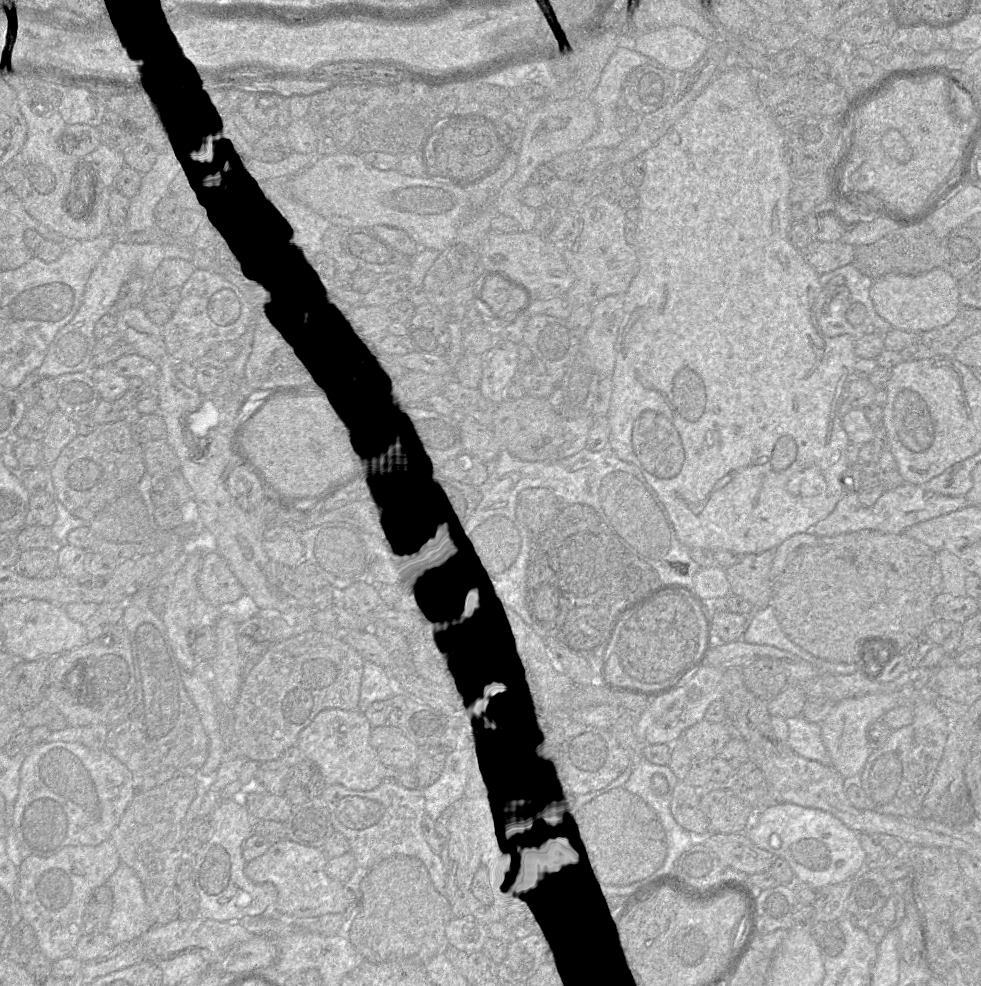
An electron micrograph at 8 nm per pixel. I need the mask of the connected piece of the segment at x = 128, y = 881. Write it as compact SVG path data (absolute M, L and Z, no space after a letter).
M120 862L116 871L108 879L107 884L113 894L113 906L105 933L113 939L115 945L139 938L153 926L152 921L149 920L140 879L132 868Z

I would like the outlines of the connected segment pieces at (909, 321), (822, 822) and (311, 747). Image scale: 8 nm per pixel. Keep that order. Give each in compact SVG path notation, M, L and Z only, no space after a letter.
M942 268L916 275L888 273L874 279L870 296L876 312L893 328L922 333L952 321L959 309L958 280Z
M779 803L763 810L756 819L752 816L744 832L759 848L784 858L794 872L796 881L815 887L843 882L857 876L866 867L866 855L860 844L859 833L821 809Z
M327 708L300 731L297 746L307 760L318 766L327 785L339 784L351 790L370 791L387 778L387 767L370 744L373 728L361 710Z

